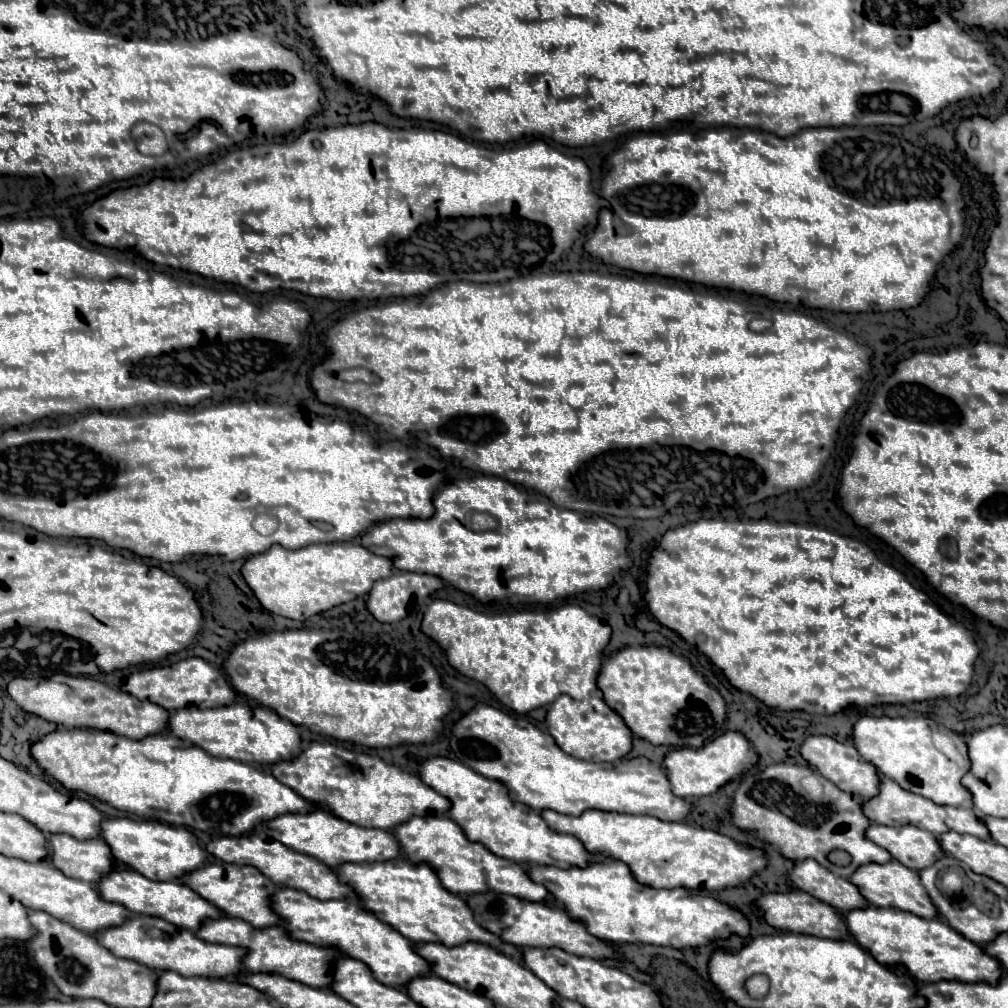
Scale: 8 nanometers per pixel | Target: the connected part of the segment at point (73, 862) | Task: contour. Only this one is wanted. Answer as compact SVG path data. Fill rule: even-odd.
M49 834L47 848L57 870L83 882L95 884L115 868L111 850L101 838L77 840L69 834Z

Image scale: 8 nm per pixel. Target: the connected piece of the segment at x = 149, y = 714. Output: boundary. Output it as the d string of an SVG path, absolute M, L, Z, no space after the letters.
M56 673L49 678L15 678L7 684L7 694L13 702L29 714L35 714L47 722L61 724L67 728L97 728L119 736L139 740L149 734L159 734L167 728L169 712L147 700L137 700L135 696L107 686L88 676L73 676Z

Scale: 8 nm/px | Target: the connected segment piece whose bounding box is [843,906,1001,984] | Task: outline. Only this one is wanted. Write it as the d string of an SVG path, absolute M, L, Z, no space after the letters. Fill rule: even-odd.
M855 908L845 912L847 928L855 932L855 942L861 948L867 948L879 964L887 964L899 972L905 966L905 972L917 982L939 982L939 980L959 980L959 982L991 982L995 984L1001 976L1001 966L995 958L989 958L981 946L963 938L959 932L949 928L943 920L927 920L903 910L885 910L885 908Z

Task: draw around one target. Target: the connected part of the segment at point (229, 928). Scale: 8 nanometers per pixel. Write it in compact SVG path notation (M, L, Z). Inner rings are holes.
M219 916L219 918L205 918L197 930L197 938L213 944L227 944L237 948L247 948L249 952L243 956L243 966L249 972L271 972L281 974L289 980L303 982L313 988L325 988L331 982L331 960L335 956L329 948L319 948L307 942L297 942L287 936L281 926L267 926L255 928L239 918Z

